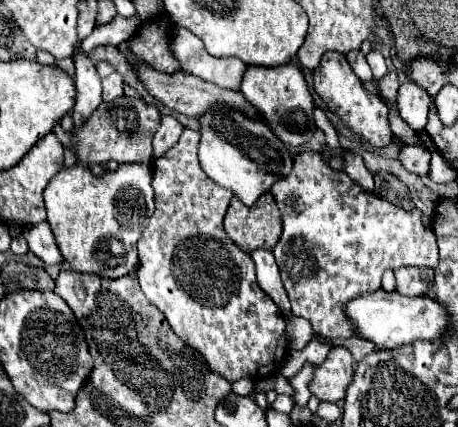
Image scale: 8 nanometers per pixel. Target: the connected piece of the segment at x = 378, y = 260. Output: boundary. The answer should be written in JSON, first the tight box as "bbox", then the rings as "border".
{"bbox":[270,151,438,341],"border":[[[302,151],[294,155],[294,167],[288,177],[276,181],[270,189],[274,201],[282,213],[284,231],[272,249],[284,287],[288,291],[292,313],[304,317],[318,337],[328,341],[348,341],[360,337],[352,321],[348,321],[346,305],[366,293],[376,293],[386,269],[400,267],[432,267],[438,265],[438,245],[432,231],[422,227],[422,211],[404,211],[390,201],[364,191],[356,181],[352,181],[344,171],[334,171],[320,153]]]}

